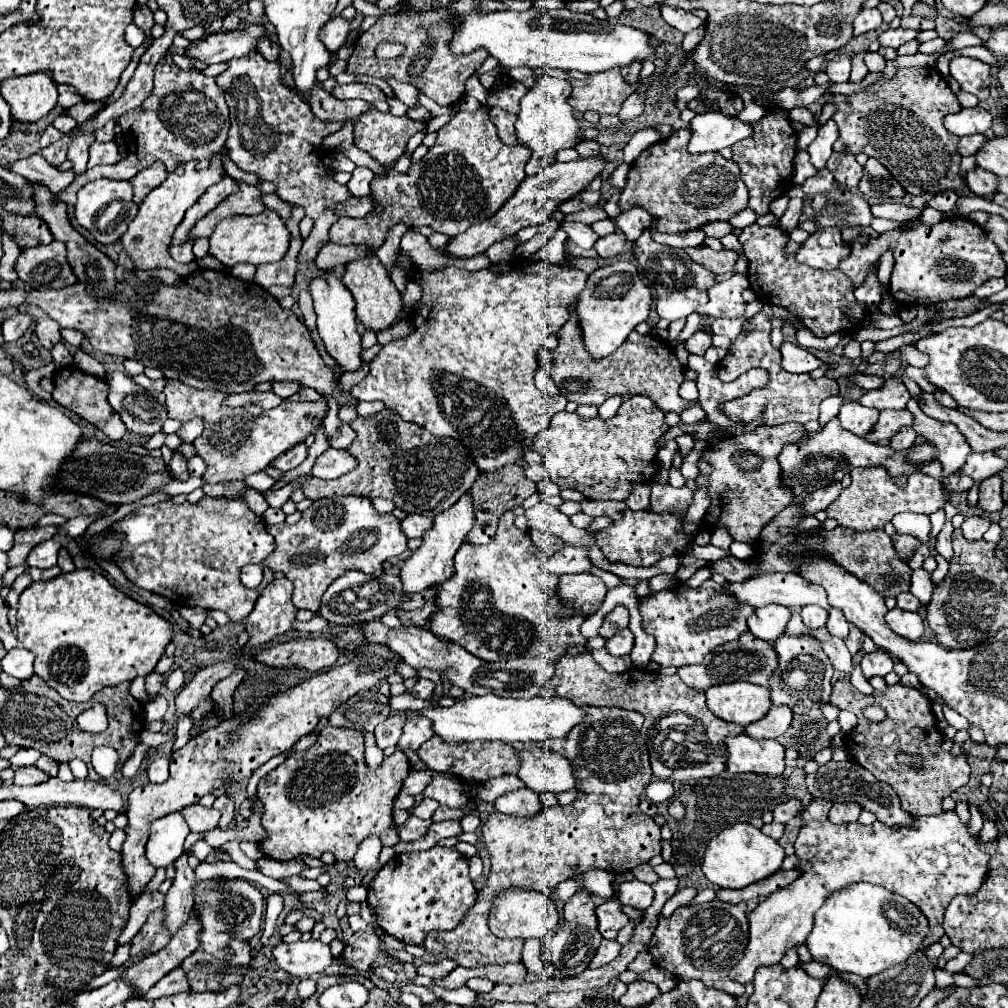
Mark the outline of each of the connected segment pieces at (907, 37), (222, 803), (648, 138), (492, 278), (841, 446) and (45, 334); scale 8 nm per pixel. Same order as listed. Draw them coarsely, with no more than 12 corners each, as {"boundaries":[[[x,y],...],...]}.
{"boundaries":[[[886,29],[878,35],[882,47],[894,47],[916,39],[912,29]],[[218,795],[212,807],[222,813],[220,829],[234,819],[230,795]],[[654,127],[634,133],[624,147],[624,163],[632,163],[646,147],[660,141]],[[580,269],[410,271],[412,331],[354,397],[460,437],[480,471],[532,449],[534,383]],[[832,419],[780,451],[794,497],[842,481],[854,467],[942,473],[906,451],[858,439]],[[24,303],[22,313],[36,319],[36,335],[42,347],[62,339],[58,323],[37,306]]]}

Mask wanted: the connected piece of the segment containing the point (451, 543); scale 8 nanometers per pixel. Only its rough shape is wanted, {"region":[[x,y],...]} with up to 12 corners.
{"region":[[470,495],[434,517],[400,569],[402,599],[454,575],[474,509]]}

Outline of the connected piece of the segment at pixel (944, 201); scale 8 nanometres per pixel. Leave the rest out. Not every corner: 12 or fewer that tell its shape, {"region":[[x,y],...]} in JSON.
{"region":[[954,191],[932,195],[926,205],[954,215],[958,195]]}

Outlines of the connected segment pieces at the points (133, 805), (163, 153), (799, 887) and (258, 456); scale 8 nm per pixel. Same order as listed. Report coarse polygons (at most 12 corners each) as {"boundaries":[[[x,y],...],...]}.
{"boundaries":[[[368,643],[256,713],[172,753],[170,777],[128,797],[122,871],[130,897],[156,873],[154,819],[248,779],[348,697],[392,675]],[[170,57],[124,113],[128,157],[86,169],[62,195],[106,177],[130,181],[162,161],[208,169],[224,149],[228,105],[216,79]],[[954,811],[914,827],[808,823],[800,877],[748,915],[742,985],[804,943],[830,893],[868,881],[944,935],[996,841]],[[168,379],[168,419],[202,417],[208,483],[244,479],[318,431],[324,399],[256,419]]]}

